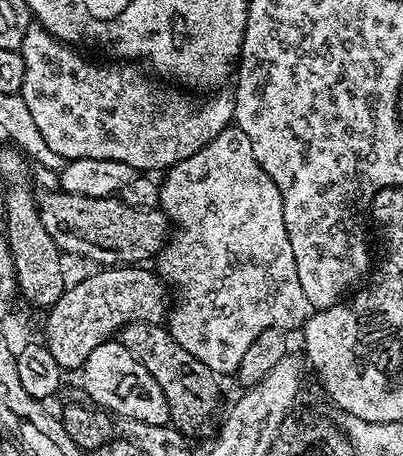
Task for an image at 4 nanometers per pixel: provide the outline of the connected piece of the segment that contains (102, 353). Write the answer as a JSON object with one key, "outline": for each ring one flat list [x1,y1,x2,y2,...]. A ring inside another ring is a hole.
{"outline":[[110,340,99,344,91,356,87,356,79,377,85,381,85,390,98,407,104,408,110,415,118,419,130,418,143,420,143,424,166,425,170,421,167,400,163,396,163,388,155,384,155,376,127,352,120,340]]}

